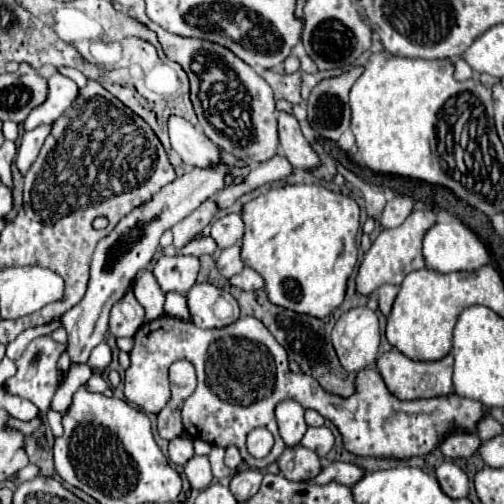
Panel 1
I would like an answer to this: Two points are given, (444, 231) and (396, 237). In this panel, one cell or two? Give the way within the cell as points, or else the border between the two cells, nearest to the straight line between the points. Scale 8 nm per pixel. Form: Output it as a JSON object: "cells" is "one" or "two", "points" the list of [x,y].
{"cells":"two","points":[[426,267],[425,255],[423,254],[423,240],[425,239],[425,234],[427,234],[427,232],[435,224]]}

